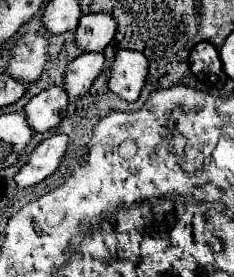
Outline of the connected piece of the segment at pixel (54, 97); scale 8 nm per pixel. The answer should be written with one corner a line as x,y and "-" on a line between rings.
51,87
41,91
25,105
29,127
33,127
35,133
45,133
57,127
67,111
67,103
69,97
63,87

